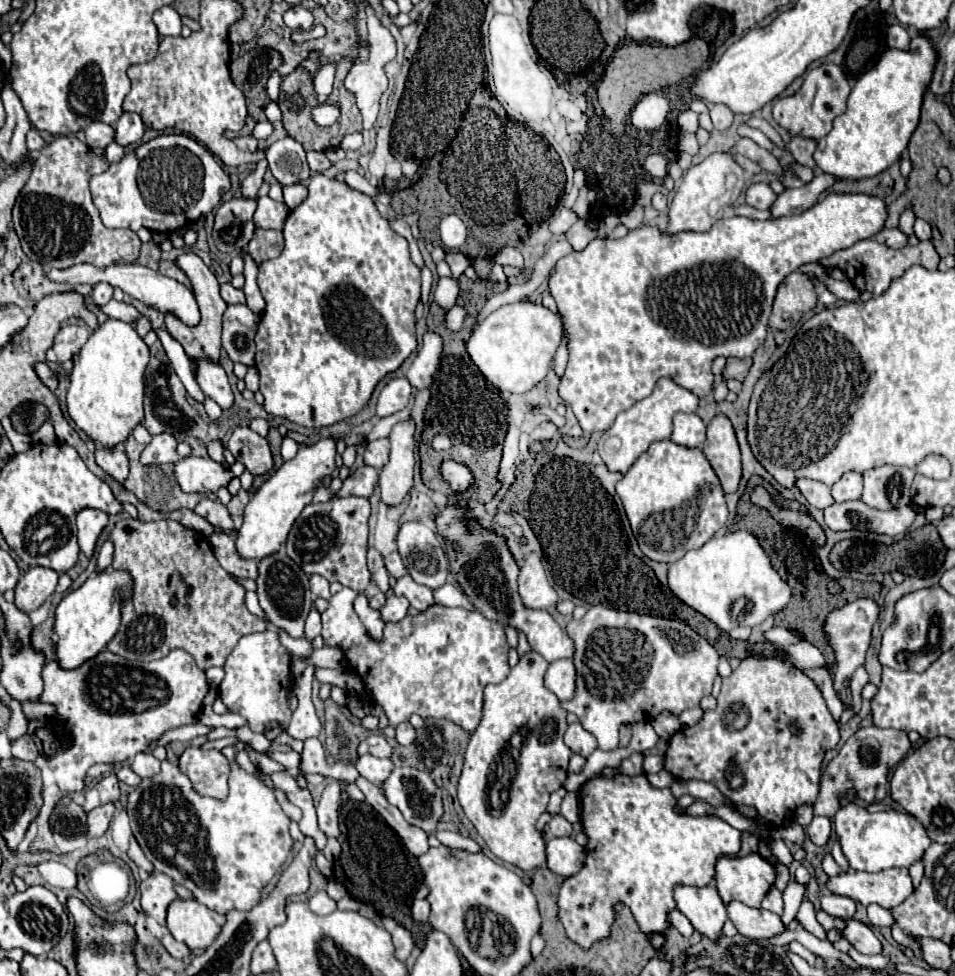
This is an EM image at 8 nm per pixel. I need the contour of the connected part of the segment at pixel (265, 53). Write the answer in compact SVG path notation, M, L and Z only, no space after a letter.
M255 48L241 56L241 60L231 62L231 78L237 88L243 86L243 92L247 96L247 108L249 116L245 126L237 132L237 136L251 134L253 126L265 118L263 106L269 104L269 100L259 100L259 90L265 88L269 76L273 70L277 70L283 64L283 56L273 48Z

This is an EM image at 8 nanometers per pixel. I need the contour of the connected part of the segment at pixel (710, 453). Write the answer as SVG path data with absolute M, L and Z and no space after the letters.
M717 414L707 426L707 440L703 452L721 480L725 492L735 492L741 480L741 452L731 420Z

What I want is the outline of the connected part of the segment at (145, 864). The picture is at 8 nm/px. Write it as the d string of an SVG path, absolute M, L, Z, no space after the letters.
M131 838L131 848L129 848L129 858L143 870L143 872L147 872L147 874L153 874L155 872L155 868L153 868L153 864L149 864L149 860L145 860L145 854L141 852L141 848L139 848L139 844Z

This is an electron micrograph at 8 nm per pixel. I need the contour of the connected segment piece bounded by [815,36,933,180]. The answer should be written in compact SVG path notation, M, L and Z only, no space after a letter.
M915 36L911 42L911 50L887 50L881 56L881 62L877 62L869 72L865 72L857 84L853 86L849 100L847 100L847 112L843 116L837 116L833 122L833 130L819 140L815 150L815 162L817 166L835 178L843 180L861 180L861 178L873 178L891 168L901 152L907 148L909 138L913 130L919 124L919 110L923 92L929 84L929 72L933 72L933 44L923 38Z

